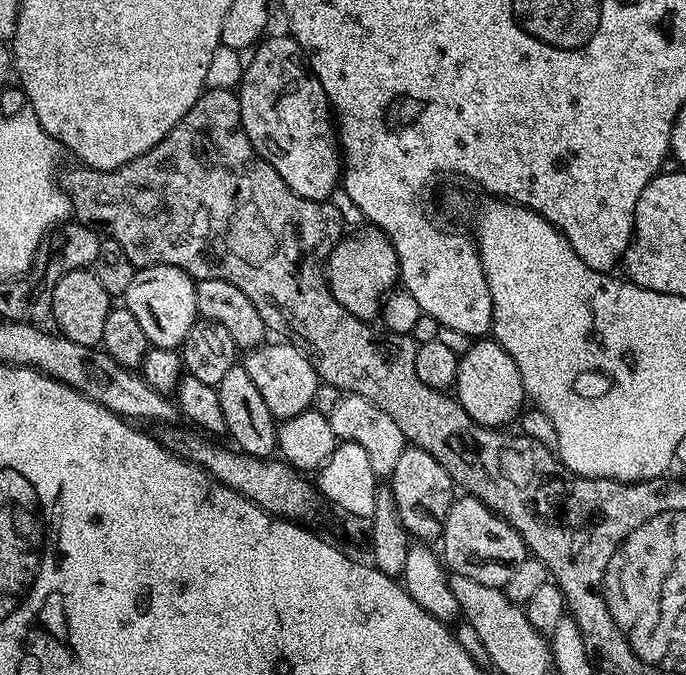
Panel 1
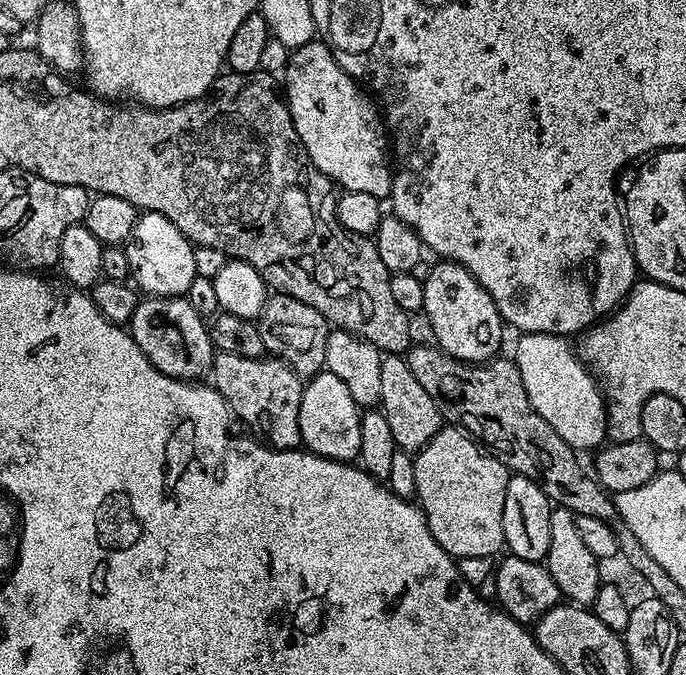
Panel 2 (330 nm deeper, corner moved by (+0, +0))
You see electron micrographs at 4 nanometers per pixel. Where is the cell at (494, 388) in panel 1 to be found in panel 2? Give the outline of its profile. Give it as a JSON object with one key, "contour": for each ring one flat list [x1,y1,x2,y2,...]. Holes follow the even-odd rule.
{"contour":[[451,260,436,262,423,281,423,315,428,316,435,347,468,364,483,364,485,360,493,359,499,353,496,351,500,348,500,339,506,333,504,319,498,314,498,306,494,306,494,298,486,294,461,264,453,264]]}

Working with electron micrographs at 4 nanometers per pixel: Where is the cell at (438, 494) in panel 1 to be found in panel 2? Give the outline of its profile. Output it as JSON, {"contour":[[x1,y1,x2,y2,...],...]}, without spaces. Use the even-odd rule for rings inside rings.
{"contour":[[388,354,382,359,382,394,378,408,390,425,394,442,401,452,415,454,422,451,442,427,442,417,438,406,434,406,434,398,426,394,418,378,414,378,414,370,410,370,407,359,400,354]]}

